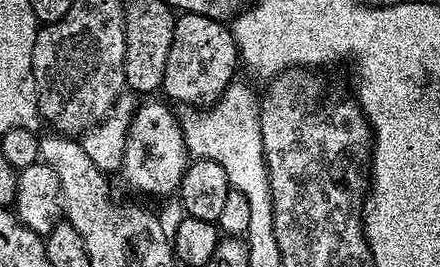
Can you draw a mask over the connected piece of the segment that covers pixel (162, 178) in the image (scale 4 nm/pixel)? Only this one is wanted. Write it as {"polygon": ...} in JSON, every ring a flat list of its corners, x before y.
{"polygon":[[146,99,137,106,134,117,131,119,130,130,127,132,126,150,123,155,121,176,126,176,126,181,138,193,151,193,154,197,166,197,177,194,178,187,182,183,182,176,188,164,188,154,185,147,185,139,182,134,179,114,174,114,168,106,154,101,158,99]]}

